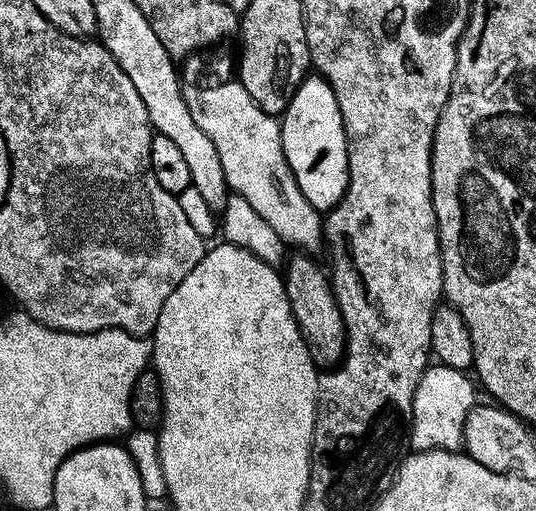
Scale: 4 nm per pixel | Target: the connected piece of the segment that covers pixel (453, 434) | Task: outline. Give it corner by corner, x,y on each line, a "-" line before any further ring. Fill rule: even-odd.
441,366
427,368
416,390
414,421
410,427
409,447
419,452
455,452
466,443
466,419
479,403
475,381
465,372

